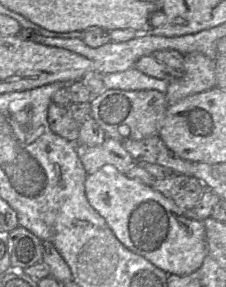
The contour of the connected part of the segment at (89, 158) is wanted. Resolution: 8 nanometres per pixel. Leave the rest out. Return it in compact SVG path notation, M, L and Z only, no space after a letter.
M106 138L97 146L76 143L76 151L88 175L98 171L104 165L111 165L120 173L126 174L136 164L122 144L112 138Z

